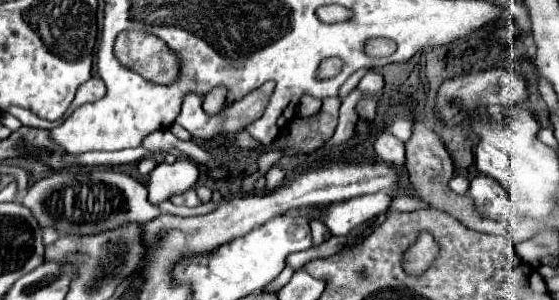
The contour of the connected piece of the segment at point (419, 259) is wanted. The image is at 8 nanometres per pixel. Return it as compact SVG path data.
M422 233L418 241L410 247L410 251L406 251L404 269L410 275L420 275L436 259L436 253L438 253L438 243L434 243L434 237L428 233Z

